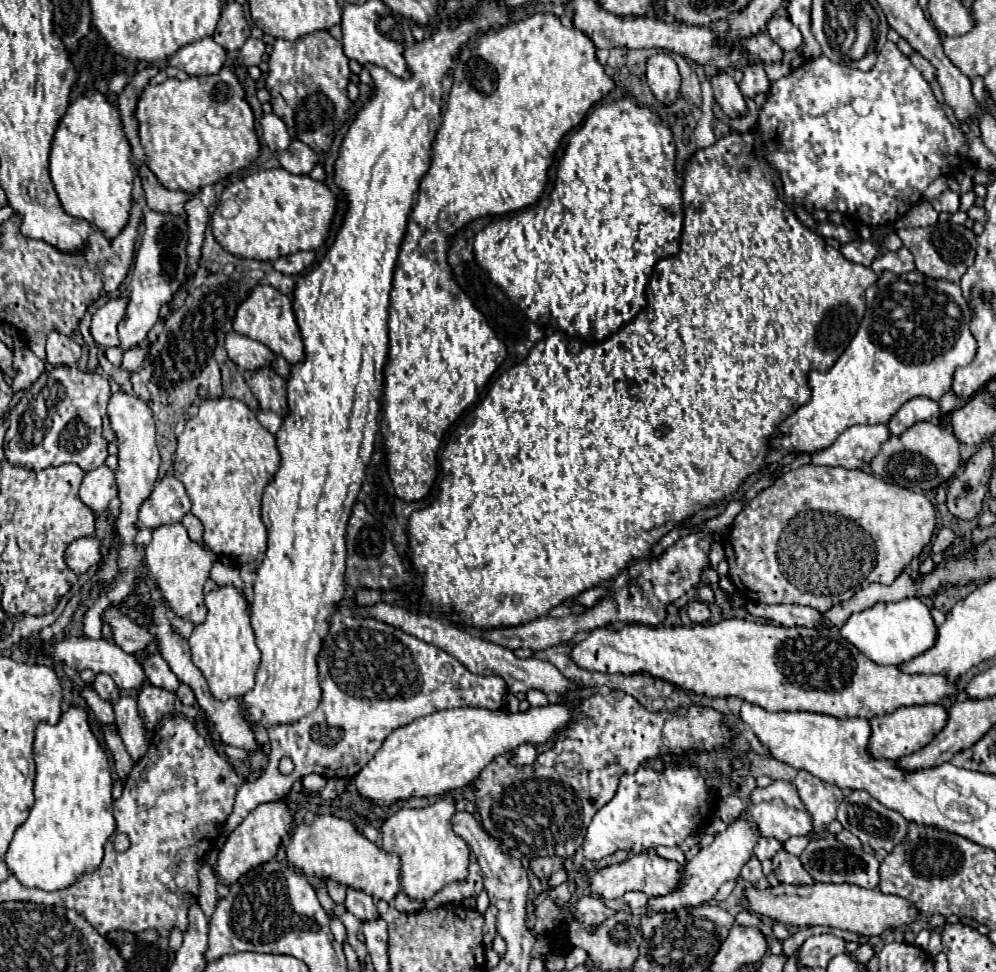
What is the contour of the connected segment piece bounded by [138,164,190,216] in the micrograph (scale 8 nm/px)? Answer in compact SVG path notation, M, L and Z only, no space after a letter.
M144 164L138 168L138 176L142 180L148 208L158 210L158 212L170 212L170 214L184 216L184 202L190 198L190 194L166 190Z

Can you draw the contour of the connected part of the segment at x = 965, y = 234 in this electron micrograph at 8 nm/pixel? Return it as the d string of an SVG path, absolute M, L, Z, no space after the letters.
M934 224L928 228L900 228L896 230L904 246L912 252L916 270L924 276L932 276L934 280L952 280L954 284L960 282L962 274L974 262L976 256L976 236L972 230L960 224Z

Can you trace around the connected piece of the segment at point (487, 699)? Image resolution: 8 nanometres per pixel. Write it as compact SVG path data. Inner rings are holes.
M336 610L330 618L330 632L324 638L322 652L318 656L318 680L322 686L322 702L320 706L304 716L294 726L274 726L268 730L270 736L270 756L266 770L254 780L244 782L244 786L236 794L234 812L226 822L226 834L230 834L258 804L272 802L284 798L296 780L300 780L306 774L320 774L324 778L352 778L356 776L374 756L374 752L382 746L386 736L410 722L414 722L420 716L434 714L438 710L446 708L486 708L486 710L502 710L504 708L504 694L508 692L506 682L500 676L478 676L472 674L468 668L464 668L454 656L444 652L442 648L434 644L426 644L400 628L394 628L386 622L374 620L370 616L354 616L344 614L342 610ZM282 756L290 756L294 762L294 772L288 776L282 776L278 772L278 762Z

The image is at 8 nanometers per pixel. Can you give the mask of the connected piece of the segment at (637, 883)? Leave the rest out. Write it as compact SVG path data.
M648 850L648 852L636 854L636 856L628 856L622 864L594 870L590 874L590 888L596 894L600 894L602 898L620 898L630 890L640 890L648 896L666 896L666 894L674 892L676 888L680 888L682 878L684 878L684 864L664 860L654 850Z

